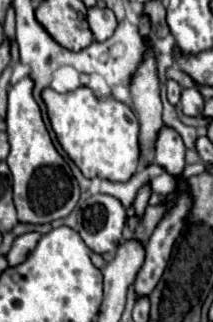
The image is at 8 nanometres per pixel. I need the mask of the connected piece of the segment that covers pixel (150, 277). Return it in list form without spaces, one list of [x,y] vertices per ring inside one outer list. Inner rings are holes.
[[[183,192],[177,200],[177,206],[165,214],[165,218],[159,222],[159,226],[151,234],[149,244],[145,248],[145,252],[147,252],[145,262],[133,284],[137,298],[149,296],[151,290],[161,280],[161,276],[167,268],[167,260],[171,256],[173,244],[175,244],[175,238],[179,236],[179,232],[183,228],[183,218],[187,216],[189,206],[191,206],[191,198],[189,198],[189,194]]]

